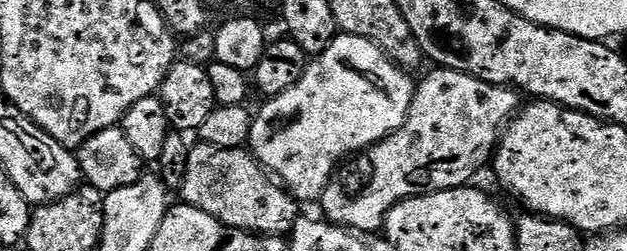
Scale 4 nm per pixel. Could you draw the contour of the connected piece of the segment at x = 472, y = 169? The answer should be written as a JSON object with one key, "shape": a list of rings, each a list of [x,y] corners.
{"shape":[[[442,67],[432,68],[432,73],[422,82],[421,80],[415,86],[415,94],[411,100],[411,106],[407,112],[405,123],[396,131],[391,133],[384,141],[379,141],[375,145],[364,149],[362,153],[352,156],[350,159],[342,162],[336,168],[335,176],[331,178],[330,183],[325,187],[321,198],[321,206],[323,205],[322,216],[330,221],[332,225],[339,225],[342,229],[350,229],[356,233],[364,235],[375,235],[386,226],[387,216],[389,211],[393,211],[393,207],[397,203],[401,203],[410,197],[424,197],[427,193],[436,193],[437,191],[445,191],[446,189],[462,189],[471,181],[483,168],[492,164],[495,156],[495,151],[499,143],[500,137],[503,135],[503,130],[507,128],[512,117],[519,112],[521,108],[520,94],[516,90],[505,85],[490,85],[485,83],[481,78],[474,77],[468,73],[461,71],[453,71]]]}

